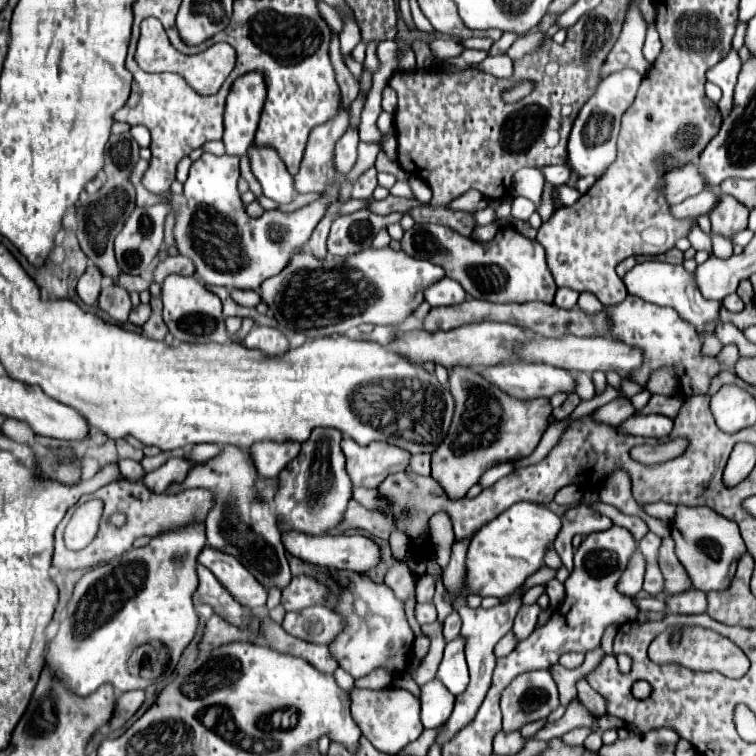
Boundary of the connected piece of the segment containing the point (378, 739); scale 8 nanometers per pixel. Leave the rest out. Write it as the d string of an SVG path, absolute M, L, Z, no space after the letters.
M352 689L352 717L362 729L362 735L378 749L396 755L402 747L416 741L424 731L420 723L420 699L406 689Z

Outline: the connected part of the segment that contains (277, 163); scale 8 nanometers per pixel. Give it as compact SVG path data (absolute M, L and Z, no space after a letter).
M252 145L248 155L252 163L252 173L260 181L264 195L280 205L292 203L296 197L294 177L286 171L274 149L258 149L256 145Z

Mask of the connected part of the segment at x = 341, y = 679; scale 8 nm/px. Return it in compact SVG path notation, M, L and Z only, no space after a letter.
M342 667L334 673L334 679L336 679L336 683L338 683L344 691L350 691L350 689L354 687L354 677L352 677L348 671L344 671Z

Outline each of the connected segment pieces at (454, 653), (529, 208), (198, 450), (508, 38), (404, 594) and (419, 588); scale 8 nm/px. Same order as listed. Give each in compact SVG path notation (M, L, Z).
M456 637L450 641L444 649L442 663L438 667L436 677L446 685L446 689L452 695L460 695L468 687L468 669L466 669L466 659L462 653L462 639Z
M516 197L512 203L512 217L520 219L520 221L528 221L534 211L536 211L536 205L524 197Z
M196 445L190 449L190 453L186 457L194 459L194 461L206 461L206 459L218 457L220 455L218 451L222 451L222 447L218 447L218 445Z
M503 33L502 37L496 41L488 51L489 56L503 55L517 38L518 36L514 33Z
M394 561L394 565L388 569L384 583L398 595L398 599L404 603L410 595L414 595L414 577L412 569L406 561Z
M424 575L422 579L418 579L418 585L416 585L416 601L430 603L432 597L434 597L434 579L430 575Z

